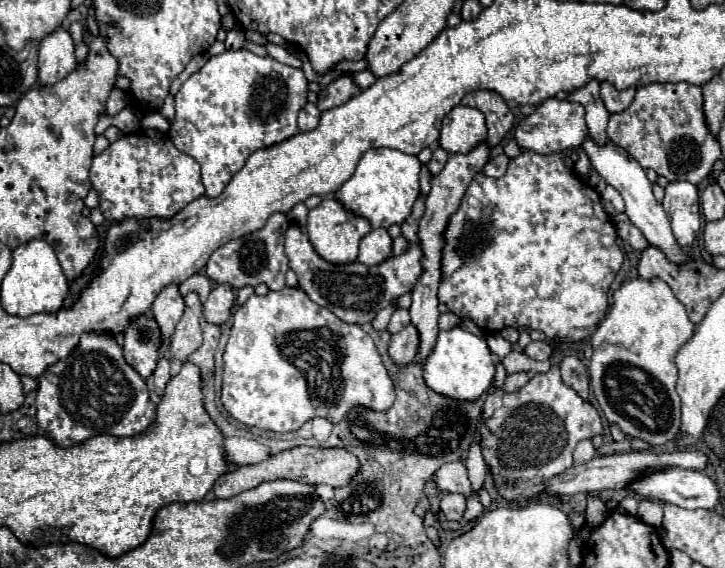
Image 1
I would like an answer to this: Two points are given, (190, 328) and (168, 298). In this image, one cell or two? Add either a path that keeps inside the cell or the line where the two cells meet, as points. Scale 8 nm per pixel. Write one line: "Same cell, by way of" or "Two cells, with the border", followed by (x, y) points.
Two cells, with the border (167, 348), (169, 339), (171, 339), (171, 335), (183, 316), (185, 310), (184, 297)

